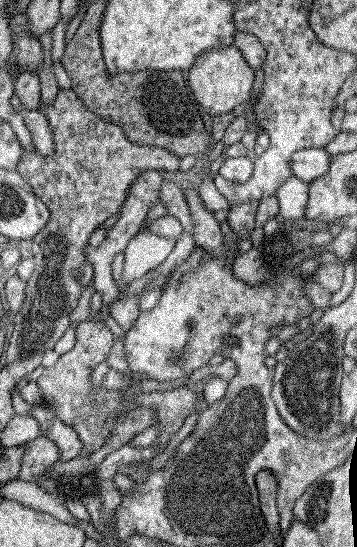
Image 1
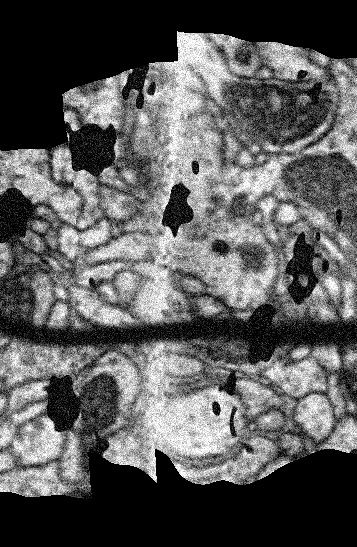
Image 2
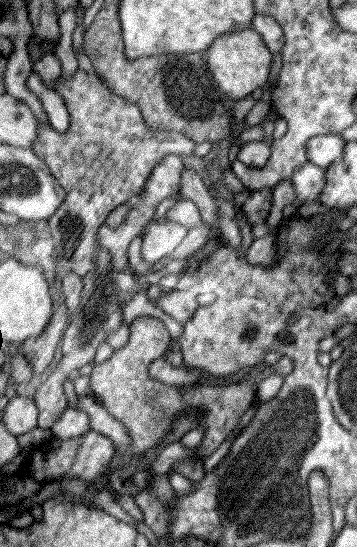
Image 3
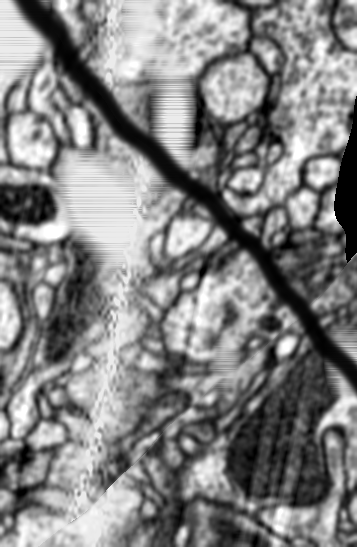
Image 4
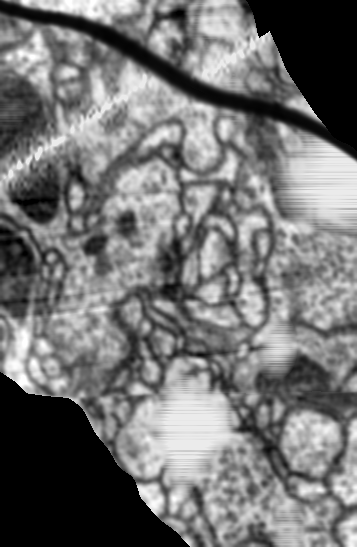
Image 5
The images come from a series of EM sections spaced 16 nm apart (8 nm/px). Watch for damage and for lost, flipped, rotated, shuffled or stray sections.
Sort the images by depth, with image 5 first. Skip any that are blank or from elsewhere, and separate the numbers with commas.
5, 3, 4, 1, 2

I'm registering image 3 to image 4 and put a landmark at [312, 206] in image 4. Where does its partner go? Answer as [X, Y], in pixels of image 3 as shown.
[318, 181]

